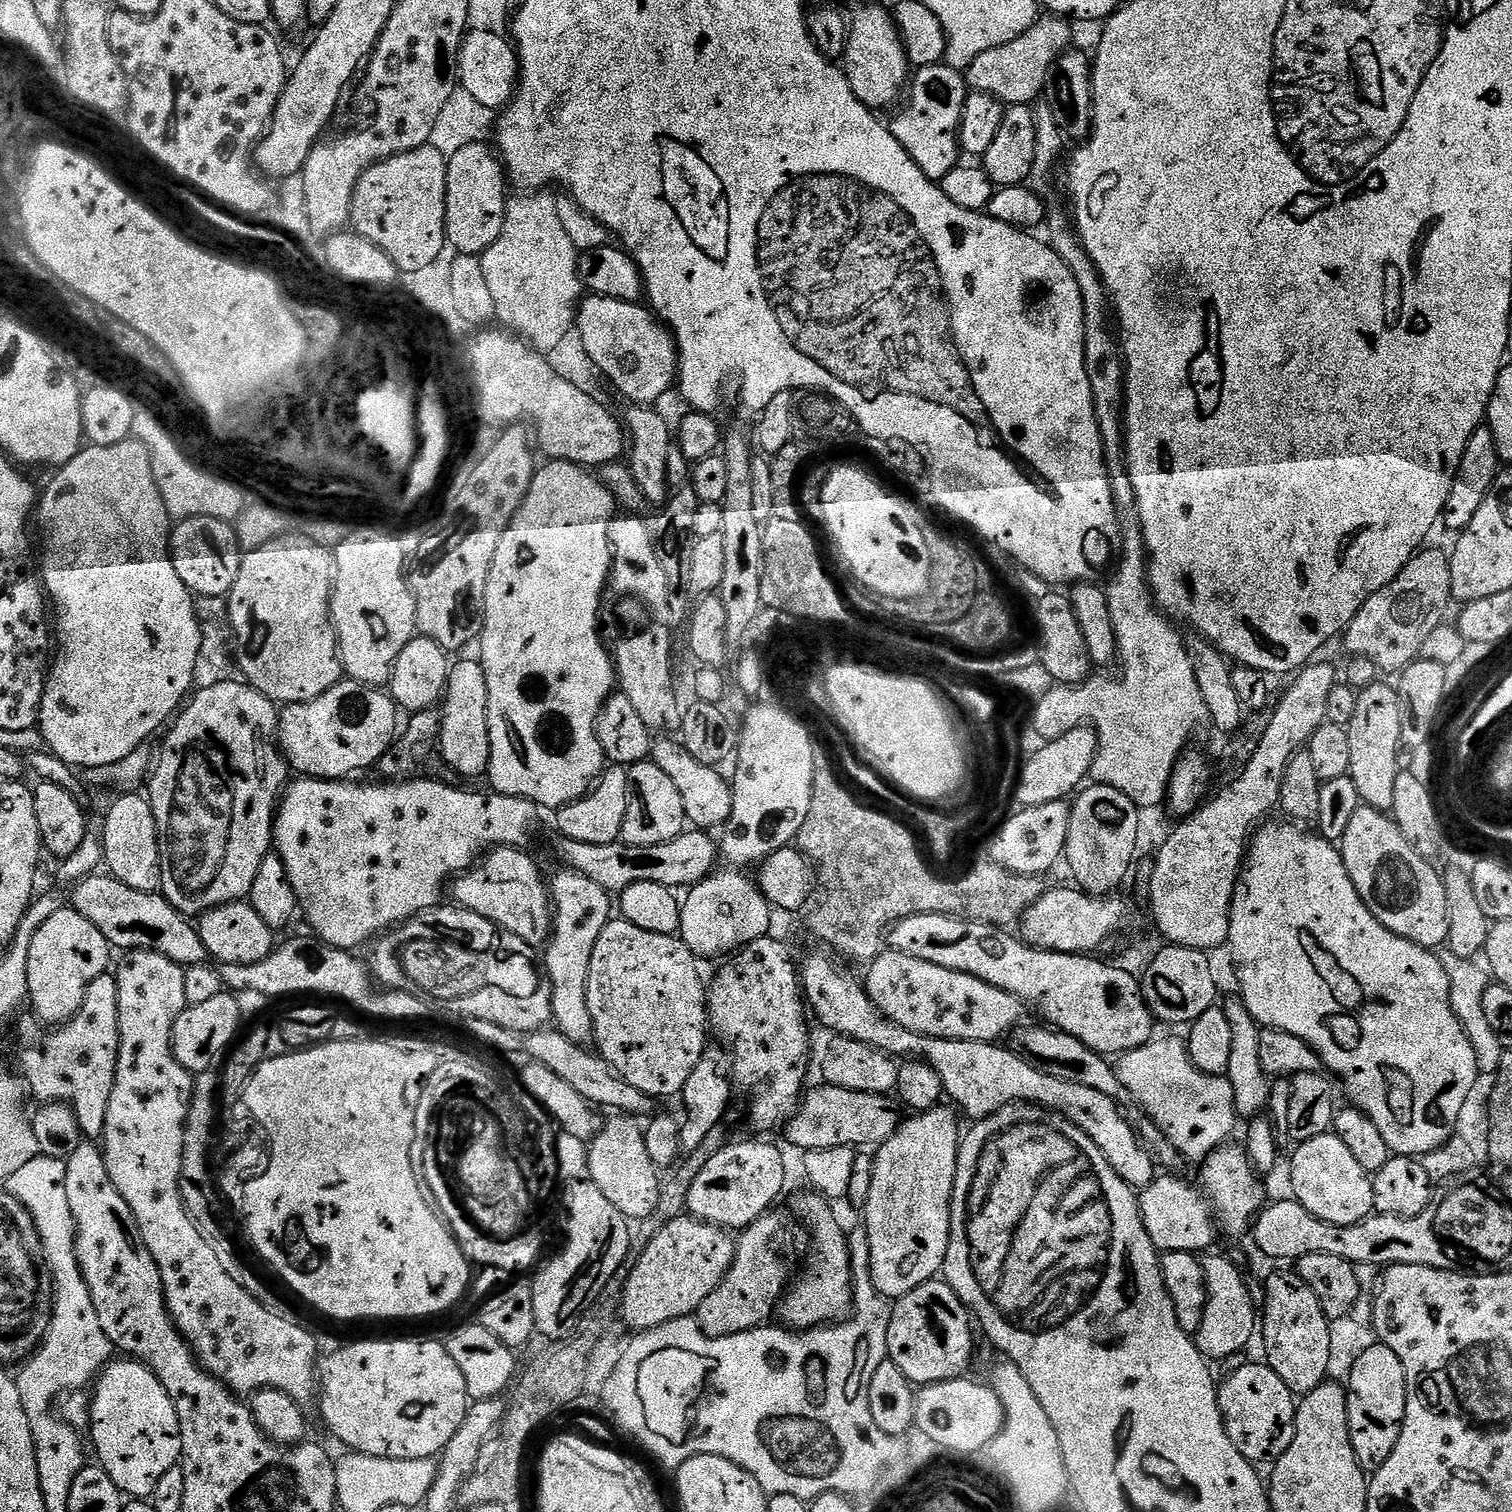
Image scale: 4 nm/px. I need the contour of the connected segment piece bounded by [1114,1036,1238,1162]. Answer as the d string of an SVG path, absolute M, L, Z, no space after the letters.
M1168 1036L1165 1040L1153 1038L1132 1052L1125 1052L1114 1064L1118 1078L1132 1099L1162 1130L1164 1137L1181 1157L1203 1162L1225 1143L1224 1140L1238 1123L1234 1106L1234 1086L1227 1075L1210 1076L1198 1070L1188 1054L1183 1039Z

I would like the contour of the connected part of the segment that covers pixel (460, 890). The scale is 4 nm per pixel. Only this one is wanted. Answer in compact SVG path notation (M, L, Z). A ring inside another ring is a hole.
M524 848L491 849L479 863L455 877L450 896L459 907L482 914L482 918L522 938L522 942L544 946L551 940L554 927L552 898L546 876L544 880L539 866L526 853Z

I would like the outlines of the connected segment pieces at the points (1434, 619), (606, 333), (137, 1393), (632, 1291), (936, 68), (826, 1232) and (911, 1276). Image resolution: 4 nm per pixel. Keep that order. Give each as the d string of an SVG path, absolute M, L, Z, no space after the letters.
M1425 547L1413 556L1394 582L1382 586L1354 614L1342 641L1353 657L1370 658L1381 673L1399 674L1423 653L1426 638L1445 623L1444 615L1452 603L1449 553Z
M589 295L578 305L574 328L581 332L586 354L594 368L626 399L632 400L628 402L636 406L652 406L671 388L673 391L678 380L675 339L643 303Z
M116 1358L105 1367L95 1381L90 1392L92 1398L92 1431L90 1439L96 1447L99 1467L110 1474L114 1486L128 1498L151 1497L154 1486L158 1486L158 1478L166 1474L166 1470L177 1467L180 1463L180 1427L178 1414L174 1410L174 1402L162 1390L162 1382L151 1370L139 1360Z
M687 1214L669 1221L646 1246L638 1266L626 1282L619 1313L622 1324L639 1334L683 1316L692 1316L702 1302L714 1294L734 1262L738 1244L728 1236L731 1235L725 1229Z
M943 62L931 64L925 68L917 68L910 80L910 91L907 93L908 101L906 101L907 96L903 101L904 109L893 120L890 120L894 138L898 138L902 150L906 150L906 154L910 154L910 158L914 158L918 170L922 170L922 174L926 174L929 180L937 182L943 180L946 174L950 174L950 170L954 170L961 163L960 123L969 91L965 73L959 68L950 68Z
M800 1190L793 1196L796 1197L792 1200L791 1211L810 1237L810 1255L806 1260L808 1269L801 1274L796 1285L793 1283L785 1291L778 1305L778 1320L780 1316L779 1323L792 1330L831 1326L853 1311L852 1263L848 1253L848 1237L845 1229L840 1229L840 1224L832 1213L833 1205L819 1192Z
M937 1106L929 1108L926 1112L916 1112L915 1114L901 1123L900 1128L887 1140L885 1144L879 1145L872 1156L872 1165L874 1166L874 1178L870 1182L870 1198L866 1206L862 1209L862 1227L870 1238L870 1270L872 1271L872 1281L874 1286L883 1296L887 1296L889 1301L895 1302L901 1296L910 1294L918 1286L922 1286L928 1280L937 1279L941 1275L946 1258L946 1250L950 1242L950 1230L952 1229L952 1191L954 1190L954 1178L956 1177L956 1163L958 1162L958 1152L962 1139L962 1127L956 1121L957 1113L951 1107Z

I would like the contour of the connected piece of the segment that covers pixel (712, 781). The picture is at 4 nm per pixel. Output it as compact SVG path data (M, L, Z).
M660 738L653 743L650 759L657 764L678 786L682 794L684 815L689 825L700 830L719 829L727 824L732 813L732 786L727 779L719 776L715 767L698 762L687 752L683 743L676 738Z

